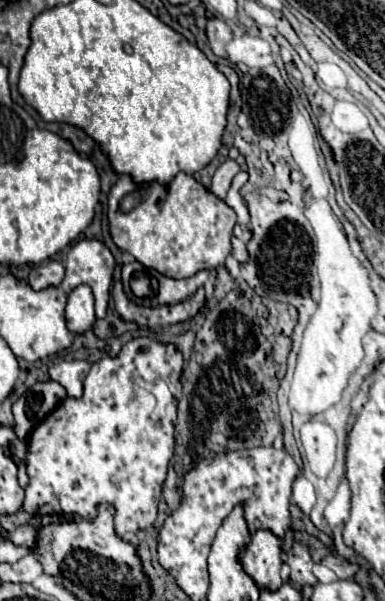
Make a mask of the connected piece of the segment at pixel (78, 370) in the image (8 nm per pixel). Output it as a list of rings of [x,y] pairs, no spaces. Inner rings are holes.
[[[76,359],[76,361],[62,361],[58,365],[52,365],[48,369],[48,375],[52,381],[60,383],[66,389],[68,397],[80,399],[84,393],[84,379],[88,371],[90,371],[90,363]]]

